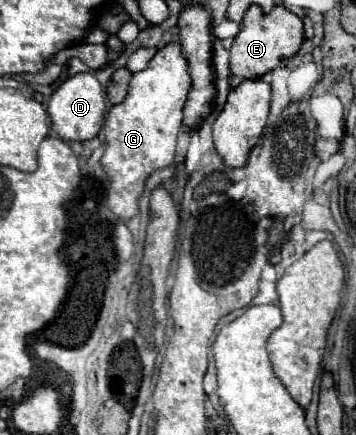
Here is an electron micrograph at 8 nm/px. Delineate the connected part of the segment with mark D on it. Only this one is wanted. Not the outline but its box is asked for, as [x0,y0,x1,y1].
[47,73,105,141]

